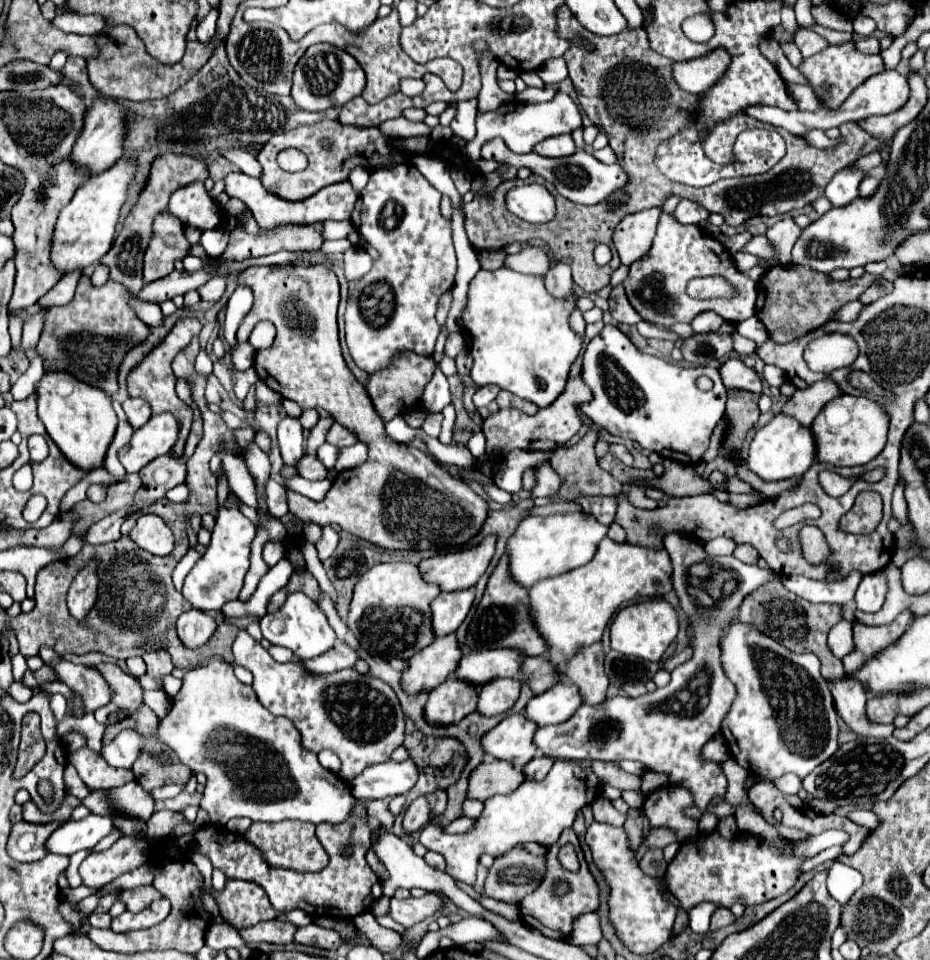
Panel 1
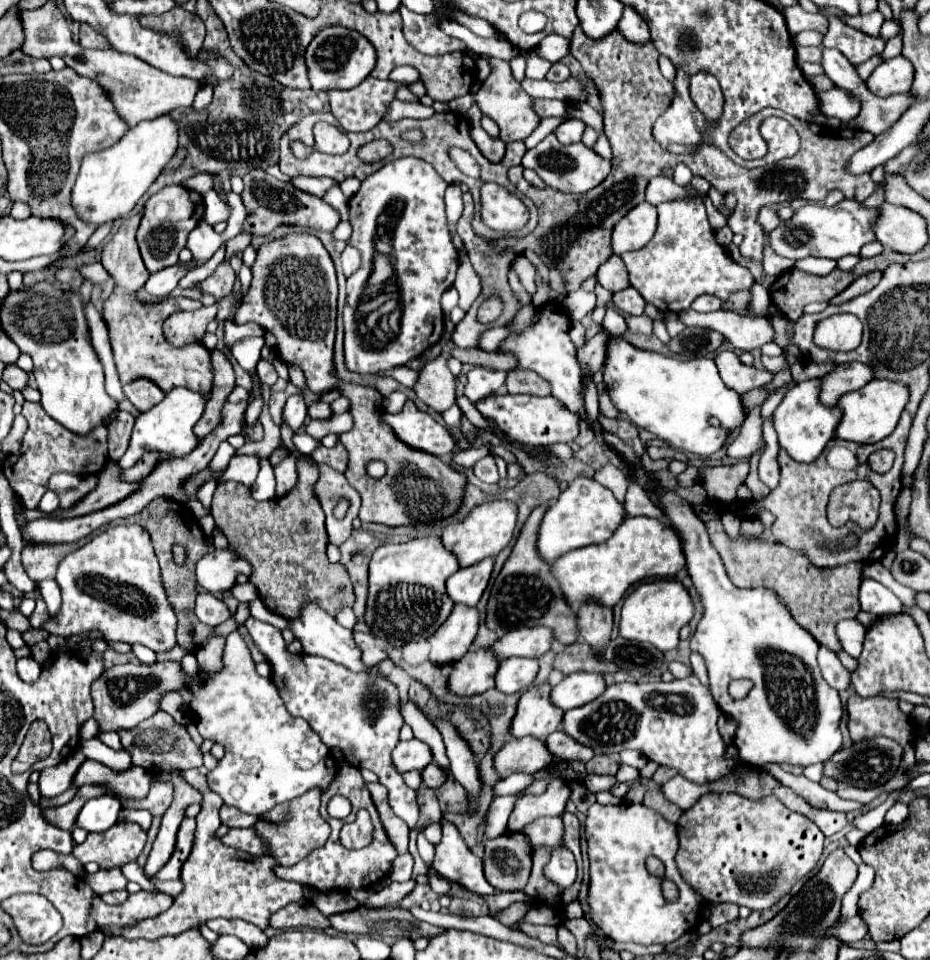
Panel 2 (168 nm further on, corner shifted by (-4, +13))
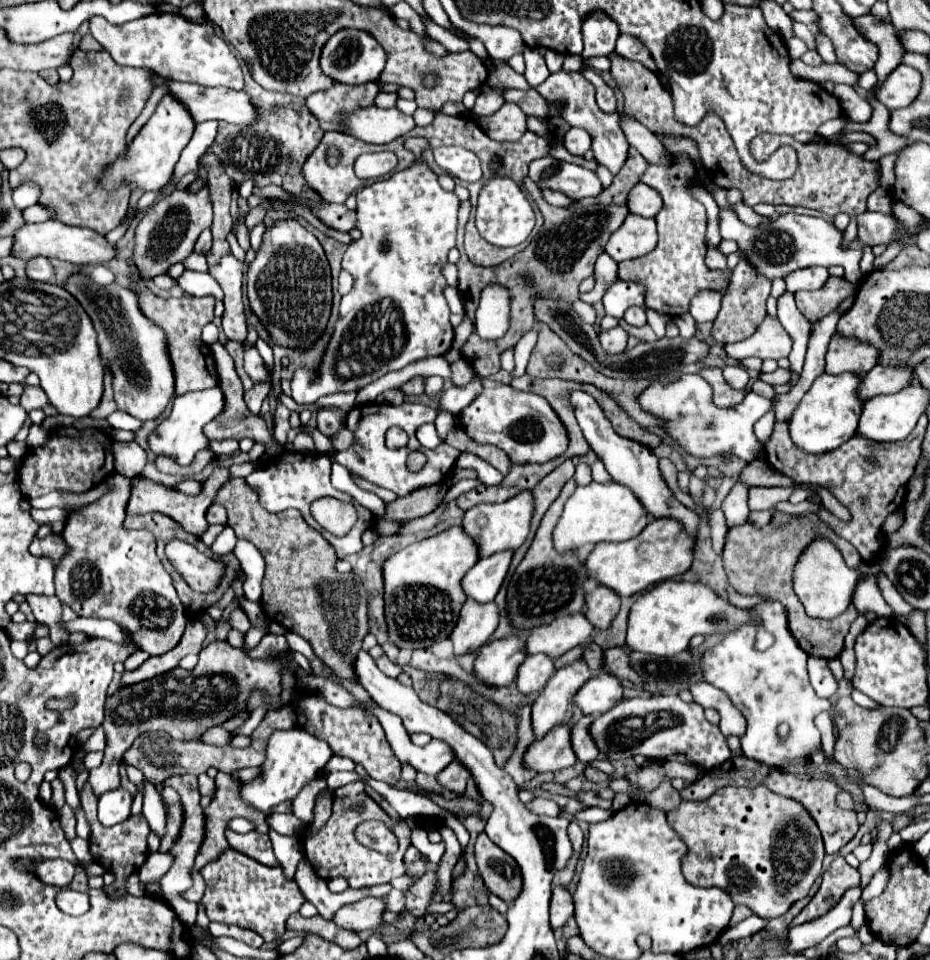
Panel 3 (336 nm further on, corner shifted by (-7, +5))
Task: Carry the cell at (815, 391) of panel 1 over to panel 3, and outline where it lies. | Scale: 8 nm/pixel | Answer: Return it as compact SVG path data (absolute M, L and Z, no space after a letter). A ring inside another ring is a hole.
M876 365L866 375L860 377L858 395L862 401L866 401L868 397L874 397L874 395L896 393L896 391L904 389L910 383L910 379L912 379L912 371L908 371L904 367Z

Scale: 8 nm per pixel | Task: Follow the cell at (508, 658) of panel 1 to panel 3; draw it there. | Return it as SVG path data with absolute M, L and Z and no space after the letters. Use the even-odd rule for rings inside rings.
M580 613L576 617L560 617L560 619L552 621L550 625L536 627L526 641L526 651L528 651L528 655L544 653L552 659L558 659L568 649L588 641L592 631L594 629L588 623L588 619L584 617L584 613Z

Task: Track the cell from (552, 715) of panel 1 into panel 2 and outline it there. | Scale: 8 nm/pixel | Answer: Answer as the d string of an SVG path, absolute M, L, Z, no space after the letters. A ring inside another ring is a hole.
M571 673L551 691L551 701L563 711L585 705L605 691L605 679L599 673Z

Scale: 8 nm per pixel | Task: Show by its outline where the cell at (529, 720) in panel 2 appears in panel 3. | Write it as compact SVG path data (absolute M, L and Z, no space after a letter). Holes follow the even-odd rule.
M574 661L558 669L532 705L532 729L536 739L544 739L558 725L568 725L574 715L572 695L592 677L584 661Z

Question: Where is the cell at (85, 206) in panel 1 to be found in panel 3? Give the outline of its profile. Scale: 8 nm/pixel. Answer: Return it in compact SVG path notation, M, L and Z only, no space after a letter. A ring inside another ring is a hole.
M164 95L154 115L140 129L140 133L126 147L126 151L118 159L114 159L112 165L106 165L106 169L102 169L102 173L98 175L98 185L106 193L112 193L122 185L128 185L132 189L142 189L142 191L156 191L164 187L172 177L174 165L182 149L188 145L192 131L194 131L194 121L188 115L188 111L174 97Z

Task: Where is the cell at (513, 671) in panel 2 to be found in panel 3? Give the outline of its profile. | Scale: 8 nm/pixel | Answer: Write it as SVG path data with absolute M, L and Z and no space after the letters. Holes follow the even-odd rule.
M528 655L522 665L518 667L518 675L516 675L516 687L520 693L528 695L528 693L538 693L538 689L542 689L546 685L546 681L550 679L554 671L554 661L548 655Z

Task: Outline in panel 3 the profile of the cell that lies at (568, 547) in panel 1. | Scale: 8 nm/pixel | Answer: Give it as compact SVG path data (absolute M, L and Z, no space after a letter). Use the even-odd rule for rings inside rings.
M590 483L586 487L576 487L572 497L564 505L564 513L554 529L554 547L558 553L576 551L584 545L596 545L602 541L628 541L636 537L648 525L648 513L640 501L630 493L630 489L620 485L600 485Z

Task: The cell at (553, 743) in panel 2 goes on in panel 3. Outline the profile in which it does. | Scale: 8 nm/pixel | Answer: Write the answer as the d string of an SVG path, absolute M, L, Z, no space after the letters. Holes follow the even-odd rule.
M592 715L582 717L572 725L570 737L572 737L572 749L576 753L576 759L582 763L590 763L598 757L596 745L592 745L592 737L588 737L588 721L592 721Z

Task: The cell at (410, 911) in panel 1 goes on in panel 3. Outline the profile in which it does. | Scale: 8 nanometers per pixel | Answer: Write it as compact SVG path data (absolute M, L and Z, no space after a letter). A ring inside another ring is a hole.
M366 897L358 903L344 905L334 915L333 921L344 929L352 929L356 933L374 929L382 923L382 913L386 911L386 903L382 899Z

